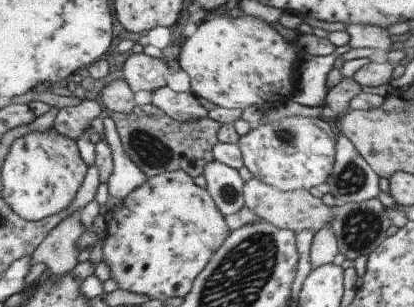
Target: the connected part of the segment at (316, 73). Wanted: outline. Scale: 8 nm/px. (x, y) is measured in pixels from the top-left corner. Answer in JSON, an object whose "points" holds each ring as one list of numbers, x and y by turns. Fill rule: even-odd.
{"points":[[339,53,320,57,303,54,298,67,297,89,291,100,327,110,328,76,334,69,334,61,338,56]]}

